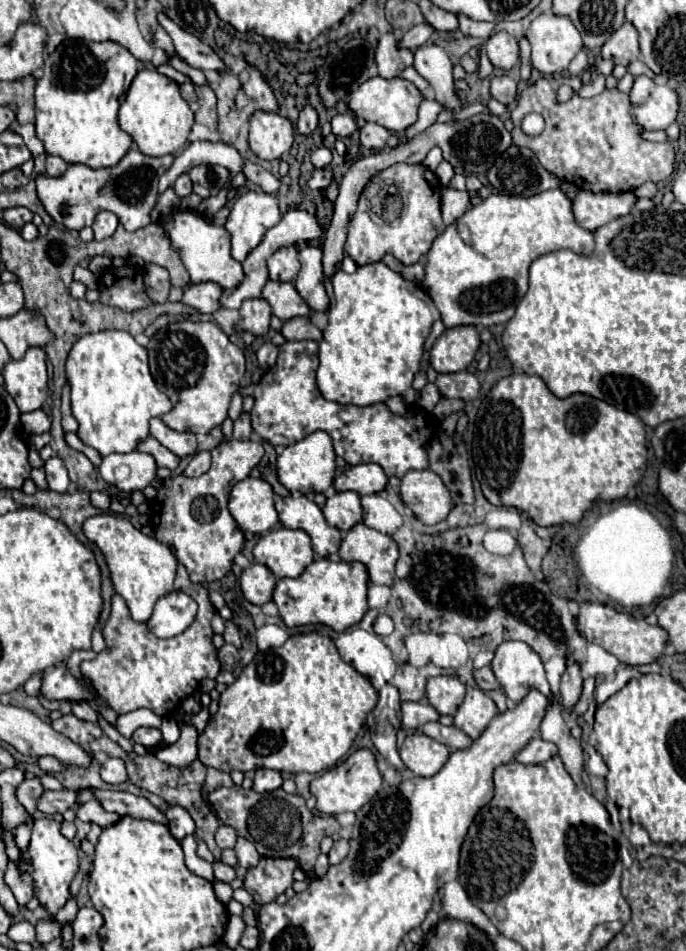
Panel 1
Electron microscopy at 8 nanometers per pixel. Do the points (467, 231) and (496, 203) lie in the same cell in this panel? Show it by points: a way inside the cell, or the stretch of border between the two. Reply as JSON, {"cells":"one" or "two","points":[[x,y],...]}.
{"cells":"one","points":[[461,225]]}

